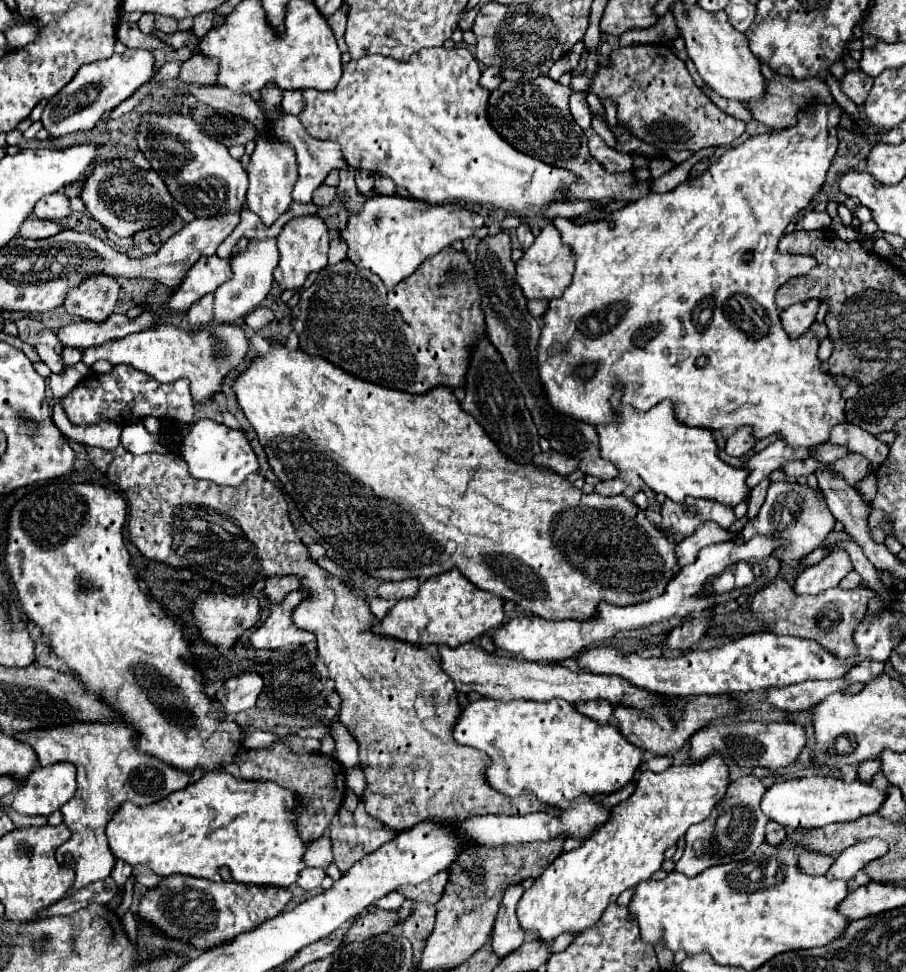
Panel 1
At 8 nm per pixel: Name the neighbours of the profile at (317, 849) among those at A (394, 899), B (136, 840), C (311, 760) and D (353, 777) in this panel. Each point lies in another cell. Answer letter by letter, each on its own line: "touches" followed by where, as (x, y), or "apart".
A: apart
B: touches (304, 855)
C: touches (317, 838)
D: apart

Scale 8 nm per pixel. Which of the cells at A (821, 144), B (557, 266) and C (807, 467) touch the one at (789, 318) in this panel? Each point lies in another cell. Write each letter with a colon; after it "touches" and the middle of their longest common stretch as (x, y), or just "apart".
A: touches (786, 331)
B: apart
C: apart

